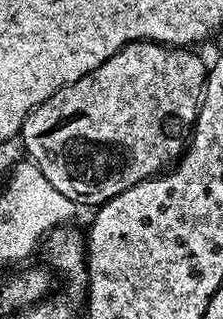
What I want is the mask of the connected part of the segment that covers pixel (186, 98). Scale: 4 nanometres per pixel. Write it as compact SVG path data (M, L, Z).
M136 41L123 47L115 55L111 55L111 59L107 59L107 63L95 67L95 71L83 75L83 79L75 79L75 83L64 85L62 89L55 91L55 95L51 95L51 99L39 103L39 107L35 107L35 111L31 111L31 115L27 115L19 134L19 141L25 144L25 149L29 152L28 160L37 165L39 171L51 182L51 187L55 187L55 191L67 195L67 199L77 202L81 207L102 205L104 201L115 199L115 195L127 191L127 187L135 187L135 183L143 183L148 177L156 177L158 173L170 168L184 153L186 145L189 144L189 136L193 133L193 124L197 121L201 96L205 94L206 76L207 61L204 61L192 48L156 45L153 41Z

